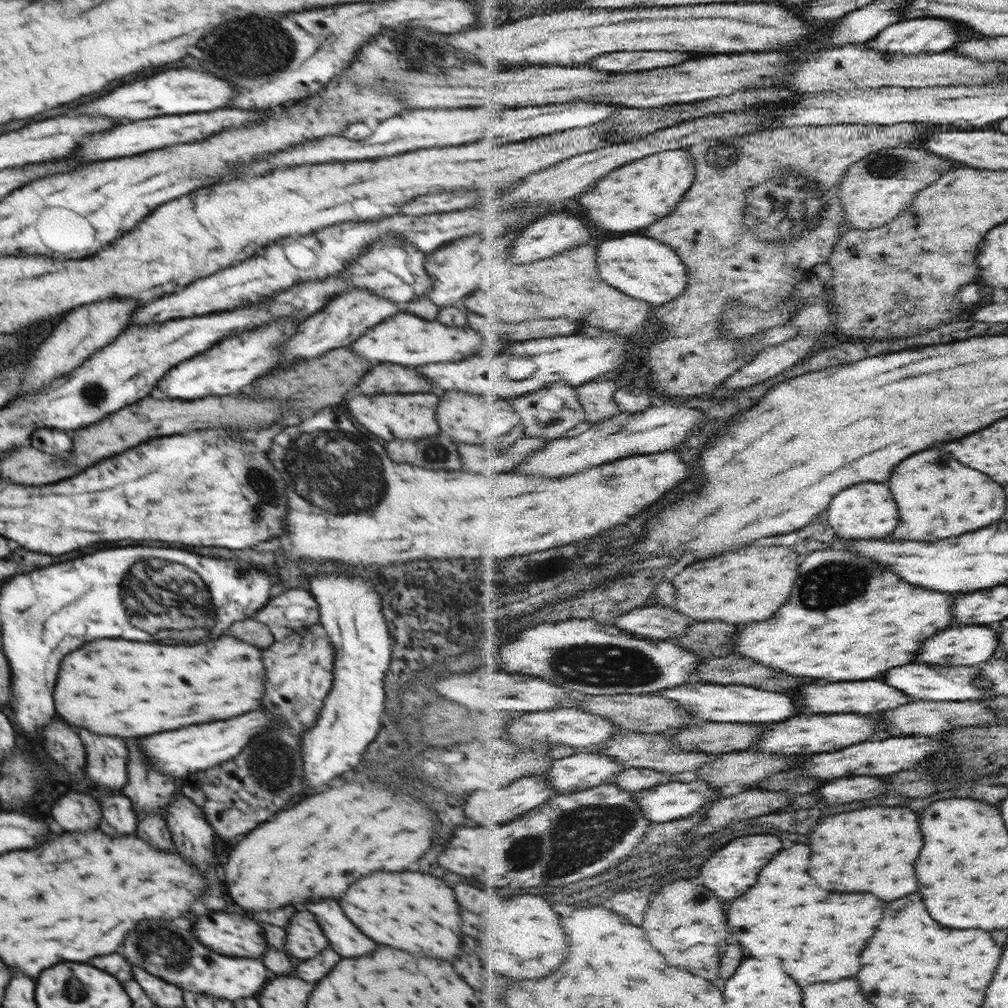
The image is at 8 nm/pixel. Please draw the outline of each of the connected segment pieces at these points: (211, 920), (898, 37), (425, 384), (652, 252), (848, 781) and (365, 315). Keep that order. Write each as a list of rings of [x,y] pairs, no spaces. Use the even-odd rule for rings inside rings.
[[[210,912],[208,916],[200,916],[194,934],[204,946],[224,956],[262,958],[268,950],[260,924],[230,912]]]
[[[927,17],[892,24],[868,44],[876,51],[892,54],[916,54],[932,50],[939,53],[958,43],[959,22],[955,19],[930,19]]]
[[[380,364],[370,370],[358,386],[360,394],[410,394],[410,392],[426,392],[430,390],[430,382],[424,380],[418,372],[400,368],[394,364]]]
[[[626,236],[604,242],[600,246],[600,272],[604,272],[604,280],[612,286],[658,307],[683,296],[691,282],[691,273],[680,254],[672,246],[648,236]]]
[[[852,775],[825,783],[818,790],[818,800],[832,806],[842,806],[856,800],[876,798],[886,790],[886,786],[880,777]]]
[[[352,288],[348,292],[340,292],[324,306],[324,310],[312,314],[302,326],[299,326],[300,330],[288,340],[286,354],[284,354],[280,368],[284,368],[286,364],[290,364],[294,360],[300,360],[300,358],[312,358],[312,356],[324,354],[326,350],[348,346],[356,338],[360,338],[368,328],[384,322],[386,318],[390,318],[398,312],[400,312],[400,306],[396,302],[380,298],[372,291]]]

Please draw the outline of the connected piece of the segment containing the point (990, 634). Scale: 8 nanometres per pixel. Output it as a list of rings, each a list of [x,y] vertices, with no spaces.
[[[956,626],[928,640],[920,660],[938,666],[980,666],[999,648],[997,626]]]

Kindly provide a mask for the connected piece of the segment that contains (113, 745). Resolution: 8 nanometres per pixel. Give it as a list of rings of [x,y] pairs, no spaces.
[[[82,728],[78,732],[86,748],[86,772],[92,782],[114,794],[122,794],[128,784],[128,750],[124,742],[114,736],[92,736]]]

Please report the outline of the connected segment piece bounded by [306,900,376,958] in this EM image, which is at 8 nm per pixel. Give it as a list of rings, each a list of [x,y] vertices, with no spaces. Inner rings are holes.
[[[320,900],[306,904],[306,910],[316,914],[320,928],[330,940],[330,948],[344,958],[364,956],[376,950],[376,942],[366,938],[342,912],[334,900]]]

